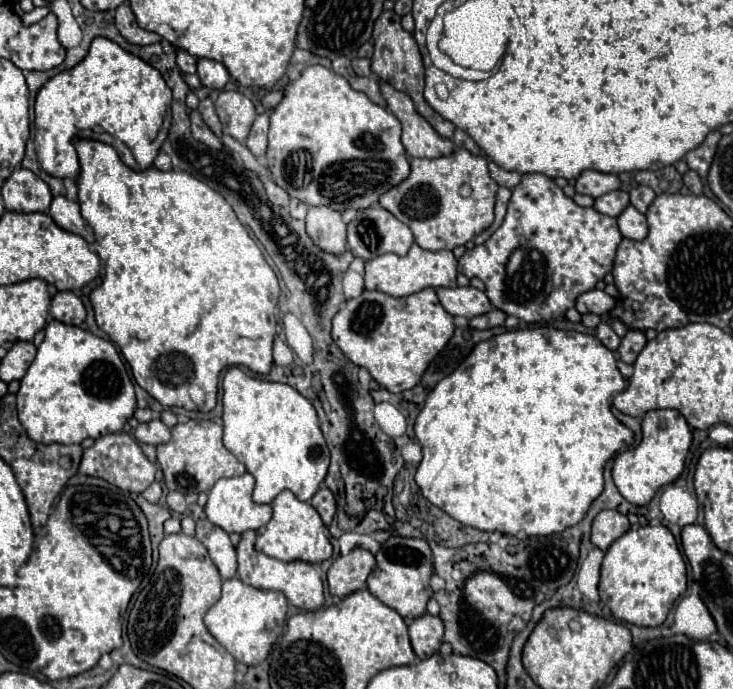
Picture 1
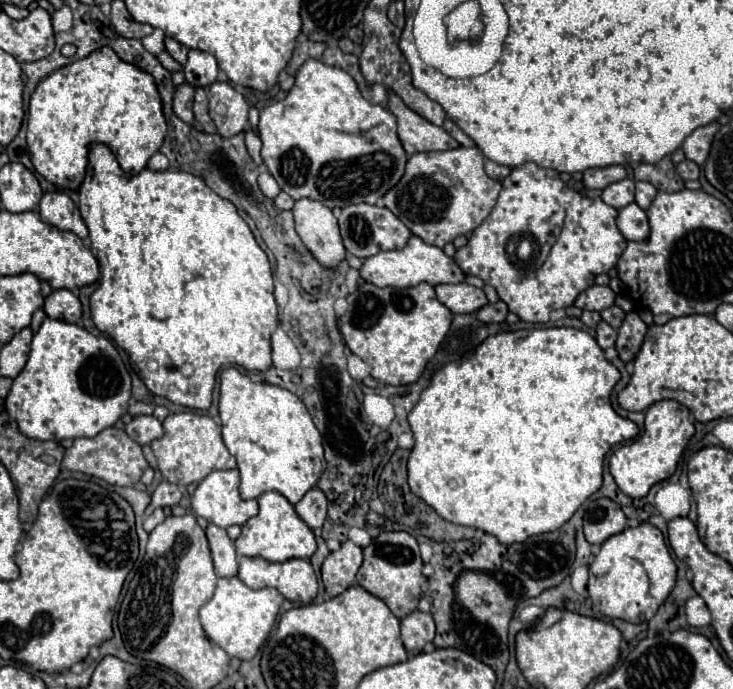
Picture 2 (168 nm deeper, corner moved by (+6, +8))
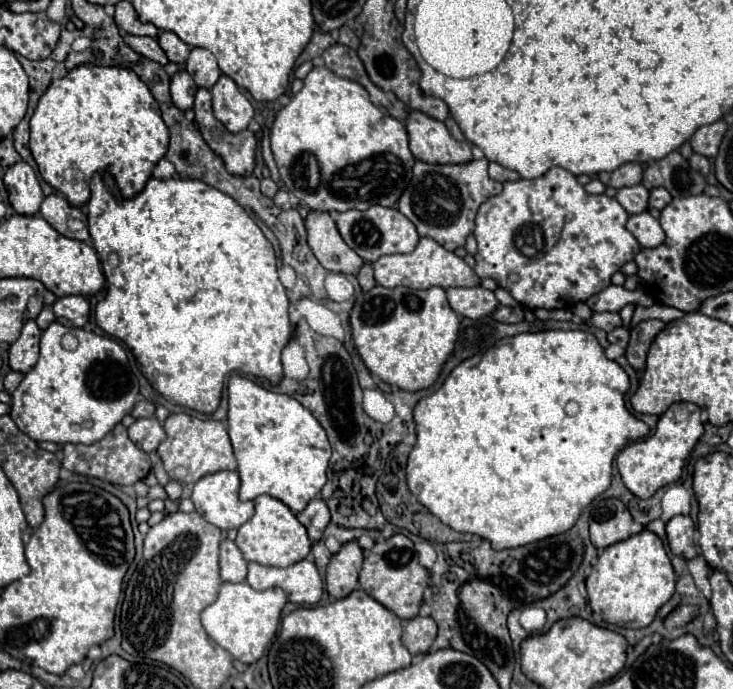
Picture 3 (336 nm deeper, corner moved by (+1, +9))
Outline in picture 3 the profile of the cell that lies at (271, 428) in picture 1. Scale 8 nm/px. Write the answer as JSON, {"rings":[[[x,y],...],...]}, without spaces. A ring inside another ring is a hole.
{"rings":[[[232,373],[228,380],[228,435],[238,461],[240,501],[252,501],[258,495],[272,495],[292,511],[300,513],[324,487],[330,461],[330,443],[322,425],[294,397],[280,395],[256,385],[249,377]]]}

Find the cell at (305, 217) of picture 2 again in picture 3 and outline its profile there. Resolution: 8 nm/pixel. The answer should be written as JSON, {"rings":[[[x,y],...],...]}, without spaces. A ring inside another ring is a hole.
{"rings":[[[310,211],[306,219],[306,229],[308,245],[324,269],[352,275],[360,271],[364,261],[344,243],[344,239],[340,239],[336,223],[330,219],[328,213]]]}

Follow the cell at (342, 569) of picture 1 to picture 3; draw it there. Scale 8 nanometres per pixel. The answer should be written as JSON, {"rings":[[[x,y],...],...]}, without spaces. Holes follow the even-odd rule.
{"rings":[[[348,541],[330,559],[326,569],[326,589],[332,597],[344,599],[358,587],[358,573],[362,569],[362,549],[358,541]]]}

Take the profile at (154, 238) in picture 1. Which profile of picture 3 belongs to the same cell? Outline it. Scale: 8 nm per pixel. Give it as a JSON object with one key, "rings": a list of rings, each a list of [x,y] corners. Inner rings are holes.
{"rings":[[[96,173],[90,181],[92,197],[88,201],[88,231],[94,241],[94,249],[100,257],[106,283],[108,283],[108,293],[104,301],[98,303],[96,307],[96,323],[98,327],[122,341],[134,355],[140,366],[144,377],[150,381],[150,385],[168,401],[190,407],[200,413],[214,413],[220,405],[222,399],[222,387],[224,387],[224,377],[230,373],[246,373],[246,375],[256,375],[268,379],[272,385],[278,385],[284,377],[282,373],[282,363],[280,363],[280,353],[286,347],[286,343],[292,337],[290,331],[290,319],[288,319],[288,297],[286,289],[278,279],[278,267],[276,267],[276,255],[270,245],[270,241],[264,237],[260,227],[250,219],[250,215],[226,193],[206,185],[204,181],[196,179],[182,179],[182,177],[172,177],[172,179],[150,179],[144,187],[142,193],[138,193],[134,199],[126,199],[122,203],[122,197],[118,197],[114,189],[112,177]]]}

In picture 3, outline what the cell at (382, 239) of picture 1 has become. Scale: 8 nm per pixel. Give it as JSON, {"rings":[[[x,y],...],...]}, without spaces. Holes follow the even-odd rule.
{"rings":[[[372,205],[366,211],[356,211],[356,209],[344,211],[340,213],[336,227],[342,239],[346,241],[346,245],[354,249],[368,263],[374,263],[382,255],[390,255],[390,253],[412,253],[420,239],[416,225],[408,217],[404,217],[398,209],[386,209],[380,205]]]}

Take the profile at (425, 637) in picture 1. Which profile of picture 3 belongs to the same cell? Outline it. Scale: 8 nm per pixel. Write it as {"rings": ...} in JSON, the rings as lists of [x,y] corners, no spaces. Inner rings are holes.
{"rings":[[[414,617],[404,623],[402,643],[412,655],[428,653],[436,639],[436,623],[432,617]]]}

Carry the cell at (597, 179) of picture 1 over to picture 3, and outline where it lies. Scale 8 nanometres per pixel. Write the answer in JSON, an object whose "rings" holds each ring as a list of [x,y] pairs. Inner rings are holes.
{"rings":[[[624,163],[622,167],[618,167],[612,173],[600,173],[598,179],[614,189],[622,189],[622,187],[630,187],[630,185],[638,185],[642,181],[642,165],[640,163]]]}

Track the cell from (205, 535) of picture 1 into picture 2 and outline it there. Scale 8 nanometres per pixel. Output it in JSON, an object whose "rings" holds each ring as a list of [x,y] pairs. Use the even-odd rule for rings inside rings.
{"rings":[[[209,524],[205,528],[205,534],[209,540],[211,554],[213,554],[215,574],[217,576],[237,576],[237,552],[227,532],[215,524]]]}

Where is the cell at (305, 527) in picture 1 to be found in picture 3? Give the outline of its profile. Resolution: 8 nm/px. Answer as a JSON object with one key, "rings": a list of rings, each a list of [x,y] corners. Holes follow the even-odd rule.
{"rings":[[[260,495],[254,499],[254,515],[238,529],[234,543],[238,545],[246,561],[254,561],[260,565],[274,565],[274,567],[290,567],[306,559],[306,555],[312,549],[312,541],[308,539],[304,525],[282,501],[270,495]]]}

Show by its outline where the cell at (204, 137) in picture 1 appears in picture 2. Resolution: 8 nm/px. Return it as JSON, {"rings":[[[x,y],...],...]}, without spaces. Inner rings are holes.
{"rings":[[[183,84],[183,86],[177,86],[177,92],[175,92],[175,98],[173,98],[173,110],[175,114],[187,122],[187,124],[193,124],[193,96],[195,96],[195,88],[189,86],[189,84]]]}

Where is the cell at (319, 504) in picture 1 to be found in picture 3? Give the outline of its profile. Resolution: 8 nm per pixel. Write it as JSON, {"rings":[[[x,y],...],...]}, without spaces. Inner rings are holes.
{"rings":[[[320,497],[312,499],[312,501],[306,505],[306,509],[300,511],[296,517],[298,517],[298,521],[306,527],[308,537],[310,537],[312,543],[318,543],[318,541],[322,539],[322,533],[324,533],[326,525],[330,523],[330,511],[328,511],[326,503],[324,503]]]}

